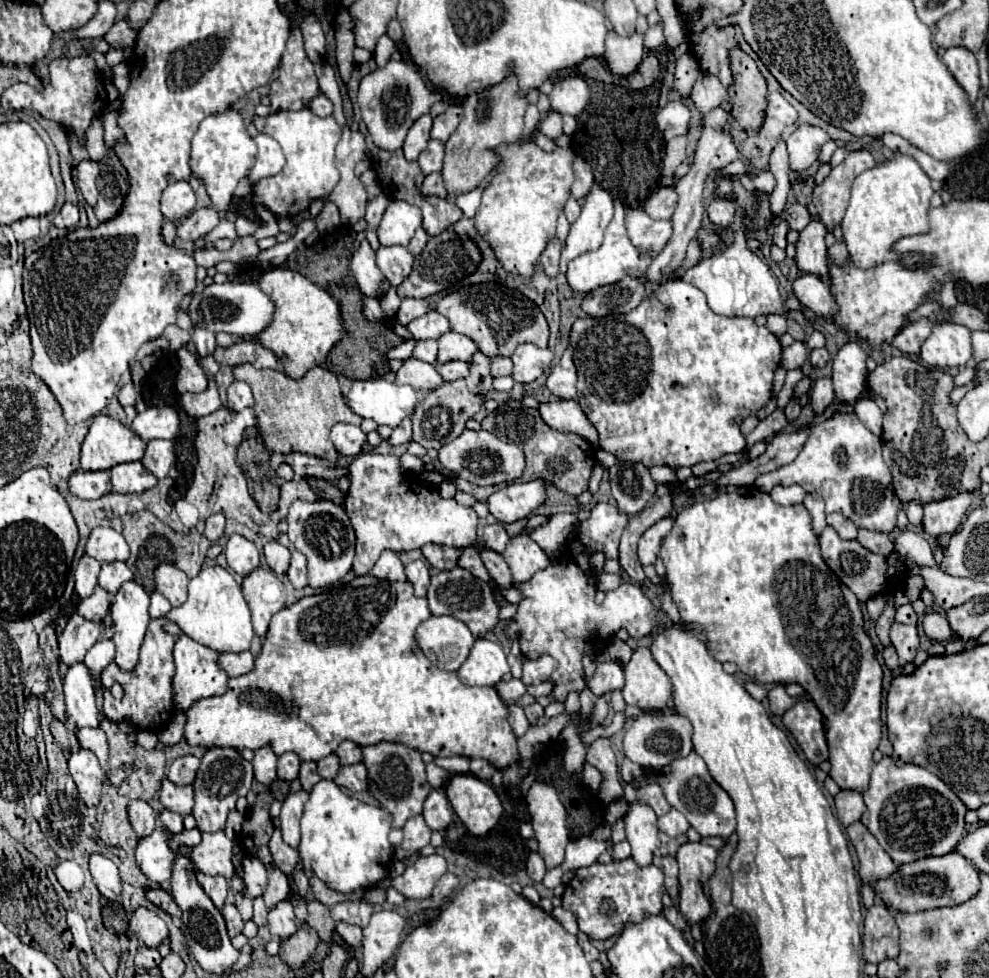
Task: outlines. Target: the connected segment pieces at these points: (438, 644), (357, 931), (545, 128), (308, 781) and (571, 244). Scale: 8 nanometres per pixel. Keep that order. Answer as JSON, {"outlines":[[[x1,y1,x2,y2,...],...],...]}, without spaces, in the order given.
{"outlines":[[[448,615,426,619,418,627,416,639,426,657,444,671,456,671,476,641,466,623]],[[338,923,336,931,340,933,340,937,344,939,346,945,350,945,350,947,360,947,362,945,362,929,360,927]],[[550,111,548,117,546,117,546,119,542,121,542,125,540,125,540,131,542,131,546,137,550,137,550,139,560,137,560,135,562,135,562,115]],[[304,761,302,767,300,767,298,779,302,781,302,789,304,789,304,791,312,791,312,787,314,787,322,777,318,775,314,761]],[[594,185,594,189,586,197,586,205,582,207,578,221,572,223,570,227,570,235,566,239,560,257,560,273,566,273,568,261,572,261,576,255,594,251,602,245,604,229,610,223,612,215,614,215,614,203,610,193]]]}

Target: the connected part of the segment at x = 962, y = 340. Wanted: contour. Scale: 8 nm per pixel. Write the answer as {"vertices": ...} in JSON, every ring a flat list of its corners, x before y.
{"vertices":[[938,323,920,347,920,359,932,367,962,367,970,355,970,331,964,325,952,323]]}

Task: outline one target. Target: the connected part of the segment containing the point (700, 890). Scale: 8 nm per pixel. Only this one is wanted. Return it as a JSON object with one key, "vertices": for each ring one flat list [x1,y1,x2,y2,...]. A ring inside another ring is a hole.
{"vertices":[[684,843,678,849,680,863,680,911,688,923,702,923,710,915,710,901,704,895,704,883,716,869,718,849,702,843]]}

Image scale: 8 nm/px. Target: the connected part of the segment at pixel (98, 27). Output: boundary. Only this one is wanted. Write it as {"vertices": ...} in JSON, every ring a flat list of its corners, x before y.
{"vertices":[[100,1,98,3,98,13,84,25,73,32,55,33,55,38,70,40,73,38,80,39,100,39,108,33,108,29,114,25,116,19,116,5,112,1]]}

